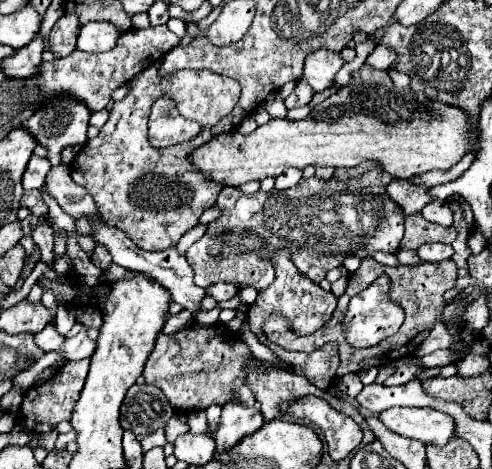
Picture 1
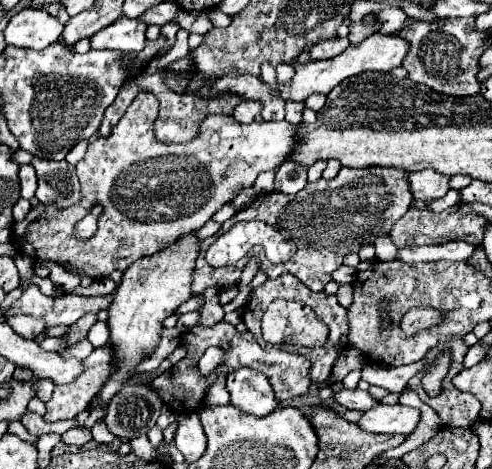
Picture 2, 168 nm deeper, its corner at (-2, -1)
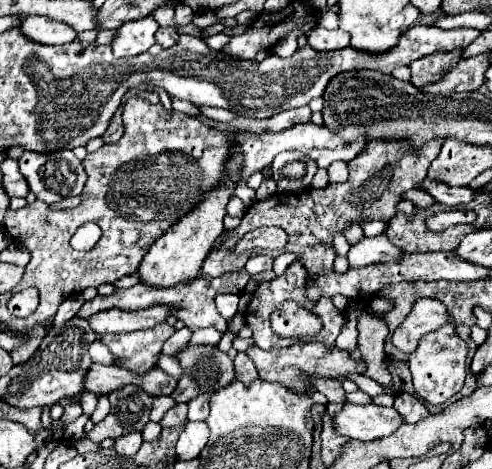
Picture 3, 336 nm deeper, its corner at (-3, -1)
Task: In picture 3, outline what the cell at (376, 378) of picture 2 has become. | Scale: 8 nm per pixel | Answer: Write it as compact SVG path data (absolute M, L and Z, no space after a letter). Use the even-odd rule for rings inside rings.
M348 373L348 375L344 375L344 377L350 379L350 381L354 381L354 383L358 385L358 389L364 391L364 393L368 393L370 397L380 395L380 393L388 393L388 395L392 395L392 387L382 389L382 385L378 385L374 379L370 379L370 377L366 377L366 375L360 375L360 373Z

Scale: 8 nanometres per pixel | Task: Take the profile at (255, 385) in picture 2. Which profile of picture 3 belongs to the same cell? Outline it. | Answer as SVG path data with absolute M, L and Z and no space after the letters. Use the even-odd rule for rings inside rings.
M238 353L236 359L234 359L234 365L236 365L236 379L238 381L244 381L248 385L248 383L258 379L256 365L254 365L254 361L246 353Z

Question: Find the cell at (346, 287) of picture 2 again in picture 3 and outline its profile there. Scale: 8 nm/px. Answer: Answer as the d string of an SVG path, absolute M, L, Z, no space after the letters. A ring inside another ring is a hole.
M368 311L360 313L360 321L358 321L358 349L362 351L362 359L366 361L368 369L366 375L376 379L384 389L388 387L388 383L392 381L390 371L384 365L384 339L388 335L388 325L384 323L384 319L374 317Z

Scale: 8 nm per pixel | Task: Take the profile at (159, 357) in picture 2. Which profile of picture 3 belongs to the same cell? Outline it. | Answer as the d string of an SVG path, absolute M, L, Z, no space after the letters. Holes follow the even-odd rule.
M158 323L156 327L150 327L144 331L104 335L102 343L108 345L110 351L122 359L116 365L128 367L140 373L156 365L162 345L172 333L174 333L174 327L170 323Z

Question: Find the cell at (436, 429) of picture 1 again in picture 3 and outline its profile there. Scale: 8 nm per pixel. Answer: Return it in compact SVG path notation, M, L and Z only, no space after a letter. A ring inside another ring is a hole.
M348 403L338 415L332 417L332 423L338 435L358 441L374 441L392 435L402 425L402 417L396 413L394 407Z

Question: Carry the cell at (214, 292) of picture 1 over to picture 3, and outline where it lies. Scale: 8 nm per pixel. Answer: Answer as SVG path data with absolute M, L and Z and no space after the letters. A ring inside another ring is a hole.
M152 307L152 309L142 309L142 311L120 311L120 309L110 309L110 311L100 311L88 319L90 329L98 335L106 333L124 333L124 331L134 331L134 329L146 329L152 325L158 325L170 317L170 309L164 307Z

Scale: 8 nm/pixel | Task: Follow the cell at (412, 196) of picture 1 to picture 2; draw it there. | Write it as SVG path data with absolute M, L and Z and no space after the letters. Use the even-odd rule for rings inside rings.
M423 169L419 173L409 173L409 187L415 201L431 203L449 191L449 177L435 173L433 169Z

